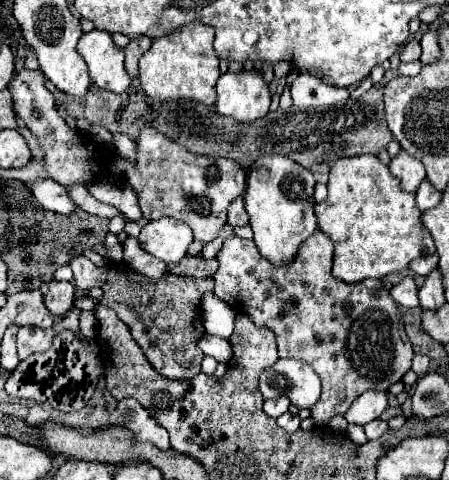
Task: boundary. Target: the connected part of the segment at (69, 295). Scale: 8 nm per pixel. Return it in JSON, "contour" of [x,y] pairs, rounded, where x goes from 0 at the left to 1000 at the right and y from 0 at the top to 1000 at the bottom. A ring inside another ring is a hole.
{"contour":[[[111,585],[107,610],[98,615],[98,631],[102,631],[102,644],[120,660],[143,660],[160,644],[160,631],[165,631],[165,594]]]}

